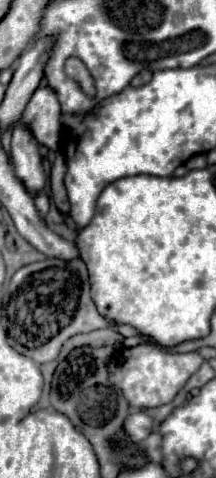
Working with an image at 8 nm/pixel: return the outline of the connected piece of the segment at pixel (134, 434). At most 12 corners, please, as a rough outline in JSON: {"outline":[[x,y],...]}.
{"outline":[[130,414],[122,430],[130,444],[142,442],[152,432],[152,418]]}

